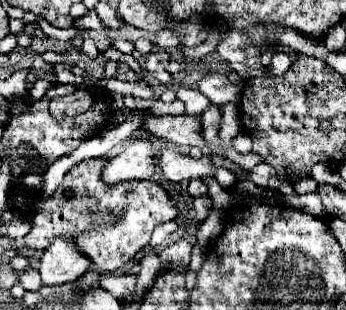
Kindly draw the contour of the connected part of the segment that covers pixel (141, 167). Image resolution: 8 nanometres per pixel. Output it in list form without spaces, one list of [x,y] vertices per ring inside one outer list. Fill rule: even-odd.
[[[141,134],[131,138],[131,144],[119,156],[109,160],[109,166],[103,170],[103,180],[107,184],[119,184],[125,180],[145,180],[155,172],[157,150],[153,138]]]

